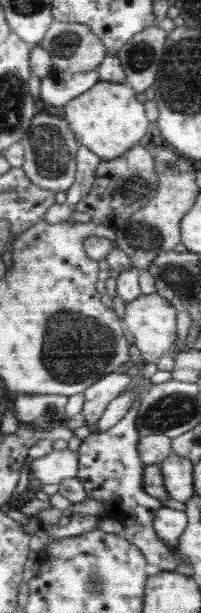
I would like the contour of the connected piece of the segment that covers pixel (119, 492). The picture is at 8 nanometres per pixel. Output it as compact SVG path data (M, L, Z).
M140 399L132 403L128 413L107 432L94 431L82 440L78 447L79 468L76 477L84 487L87 497L96 499L104 507L103 516L109 523L116 519L124 527L122 536L135 545L150 565L162 571L174 572L178 562L176 553L158 536L154 528L154 513L163 507L162 502L144 492L144 463L138 452L138 433L136 417Z

